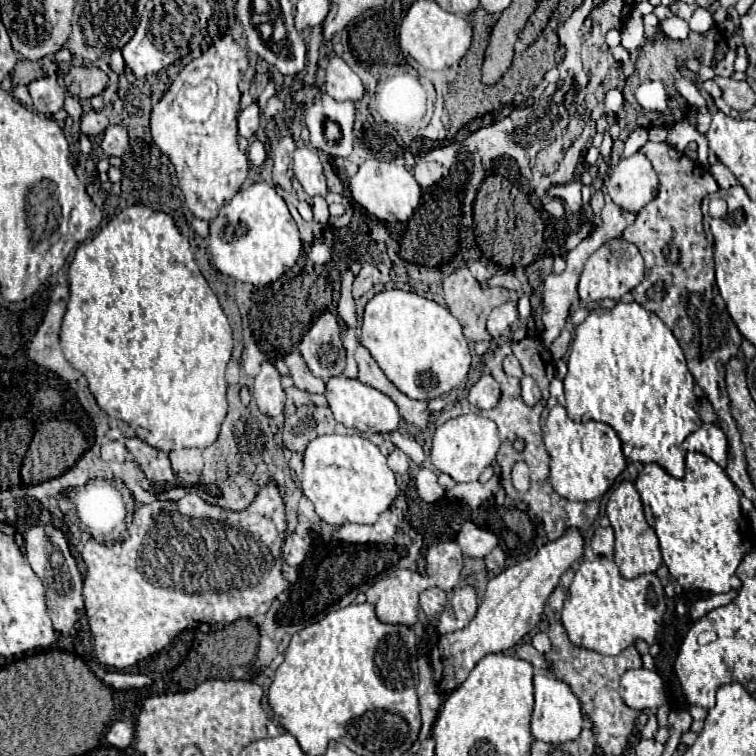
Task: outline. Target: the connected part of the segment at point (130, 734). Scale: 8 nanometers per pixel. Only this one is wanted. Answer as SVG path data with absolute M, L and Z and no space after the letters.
M116 722L106 734L108 744L112 744L116 748L126 748L132 742L132 738L134 738L134 728L124 722Z

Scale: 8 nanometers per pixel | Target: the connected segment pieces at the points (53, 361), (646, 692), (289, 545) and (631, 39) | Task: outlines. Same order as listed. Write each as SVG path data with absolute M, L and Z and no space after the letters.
M64 300L48 306L38 332L34 334L30 342L28 356L38 366L44 366L70 382L70 380L78 380L82 374L64 358L62 348L60 348L60 326L62 326L64 312L66 312Z
M638 668L628 670L622 676L622 700L634 710L650 710L654 712L664 700L664 682L654 670Z
M290 534L290 536L286 536L286 540L284 540L282 552L284 552L284 560L286 560L290 566L298 566L298 564L304 560L304 556L306 556L308 546L306 546L306 542L304 542L298 534Z
M632 10L630 16L626 18L622 26L622 46L636 54L636 50L644 44L644 24L642 24L642 14L638 10Z

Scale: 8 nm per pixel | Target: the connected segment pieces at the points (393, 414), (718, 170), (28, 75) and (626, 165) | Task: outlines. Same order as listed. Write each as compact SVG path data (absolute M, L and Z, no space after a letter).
M346 376L328 378L324 396L332 408L334 418L344 426L358 428L360 432L392 432L402 422L396 404L376 388L362 384L358 378L346 378Z
M714 164L712 168L710 168L710 174L716 178L716 182L718 182L718 186L722 188L722 190L728 190L730 186L734 186L736 184L736 178L734 178L734 174L724 166L724 164Z
M20 60L12 72L12 84L30 84L32 80L36 80L36 62L30 60Z
M636 152L622 158L610 170L606 192L620 208L638 212L658 194L658 186L660 182L650 160L642 152Z

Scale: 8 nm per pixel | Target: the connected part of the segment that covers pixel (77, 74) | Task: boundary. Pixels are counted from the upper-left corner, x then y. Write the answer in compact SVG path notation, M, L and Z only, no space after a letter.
M74 66L64 76L64 84L68 92L80 100L94 98L96 94L100 94L106 88L108 76L96 66L80 66L80 68Z

